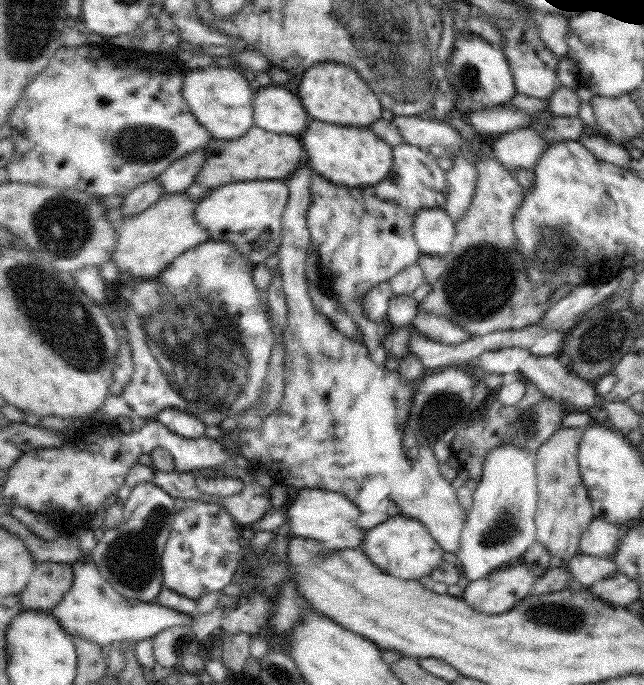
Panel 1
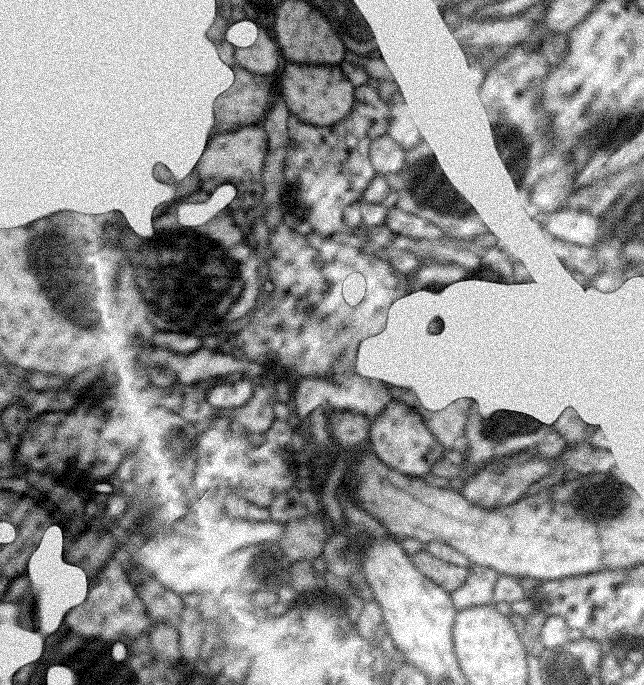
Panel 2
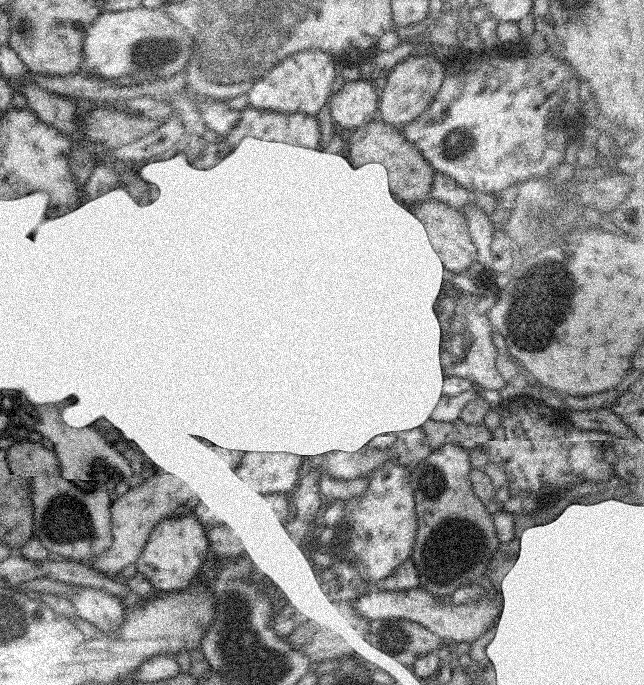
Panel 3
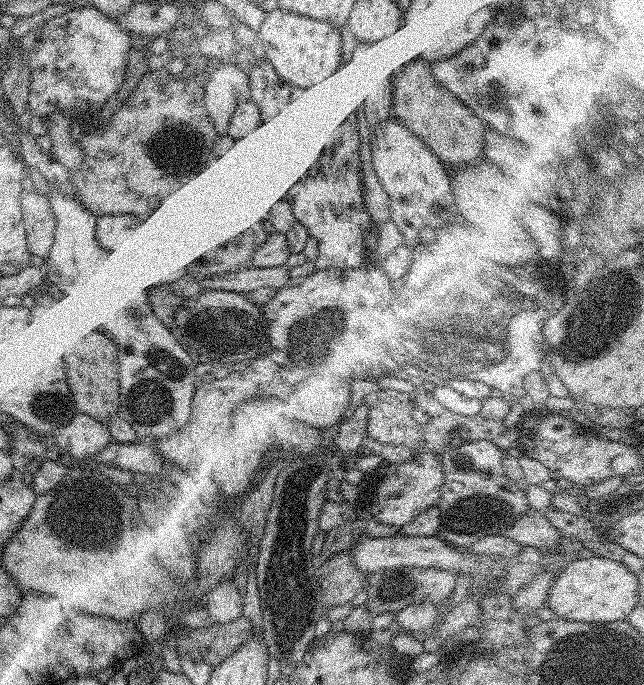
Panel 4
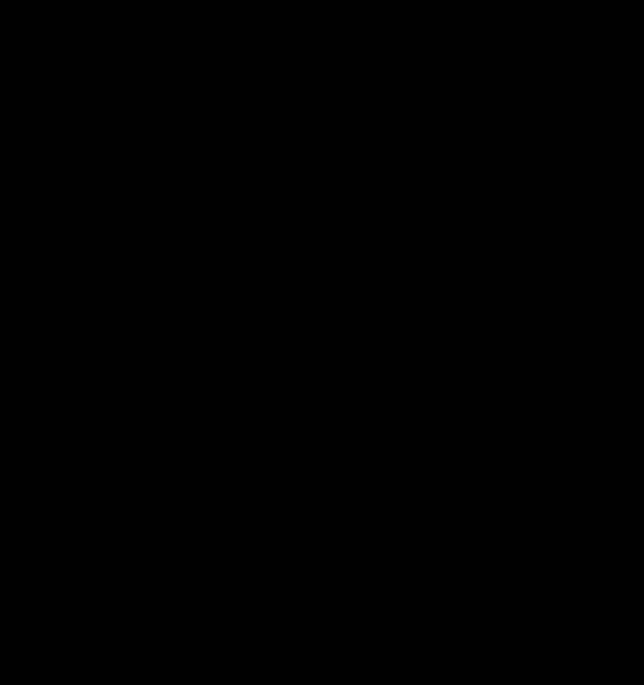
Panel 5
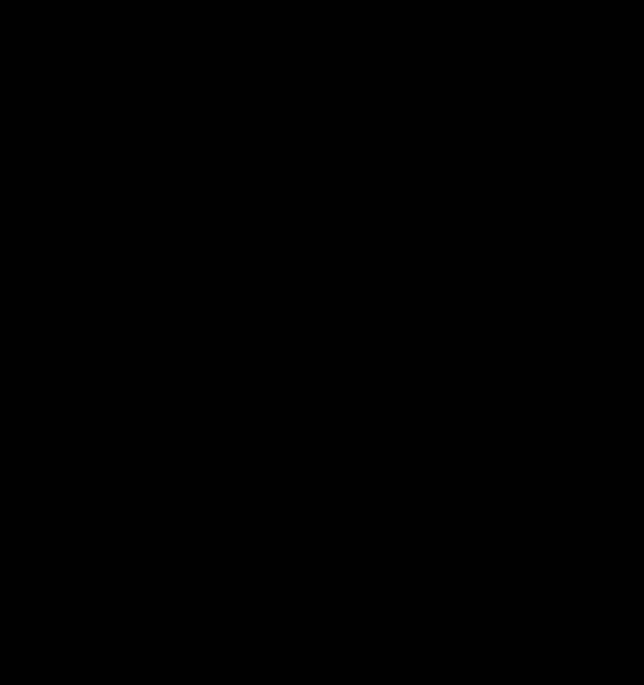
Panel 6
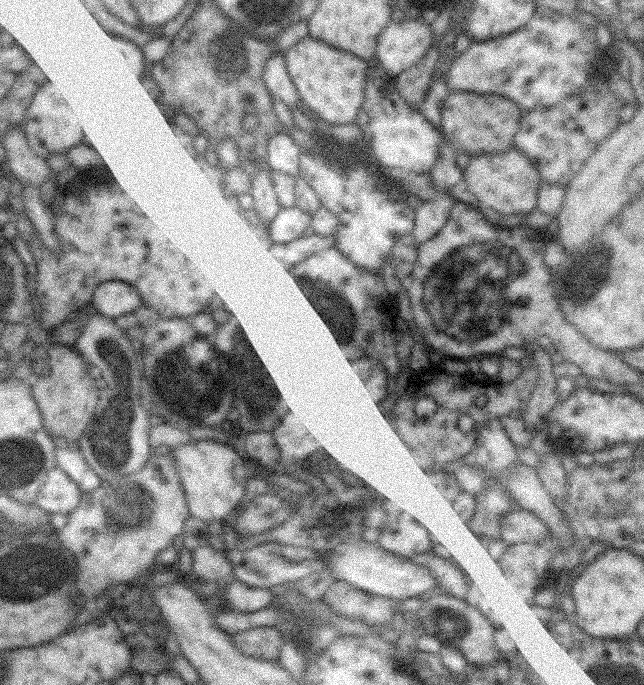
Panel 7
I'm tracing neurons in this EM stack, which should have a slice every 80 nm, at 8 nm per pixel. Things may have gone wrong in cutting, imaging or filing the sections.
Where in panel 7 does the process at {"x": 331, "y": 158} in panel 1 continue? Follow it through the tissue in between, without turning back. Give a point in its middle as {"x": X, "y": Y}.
{"x": 329, "y": 83}

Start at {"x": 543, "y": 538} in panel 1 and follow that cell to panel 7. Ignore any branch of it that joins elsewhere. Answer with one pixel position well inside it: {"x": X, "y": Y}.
{"x": 66, "y": 399}

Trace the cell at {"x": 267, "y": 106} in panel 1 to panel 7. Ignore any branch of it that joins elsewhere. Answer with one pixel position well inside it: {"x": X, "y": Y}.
{"x": 402, "y": 43}

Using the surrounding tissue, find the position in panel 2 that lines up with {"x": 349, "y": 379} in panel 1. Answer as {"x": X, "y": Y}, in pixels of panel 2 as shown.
{"x": 338, "y": 274}

